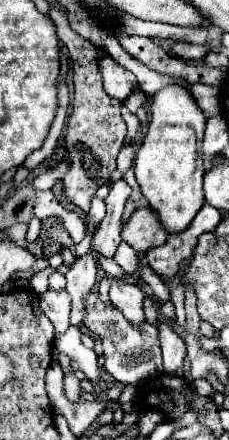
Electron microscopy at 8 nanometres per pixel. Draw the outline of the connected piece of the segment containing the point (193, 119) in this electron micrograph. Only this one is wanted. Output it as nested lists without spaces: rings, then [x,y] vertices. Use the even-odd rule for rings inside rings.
[[[167,85],[151,97],[149,131],[135,155],[135,175],[149,207],[159,213],[169,233],[183,231],[203,207],[203,133],[205,113],[199,109],[189,87]]]

